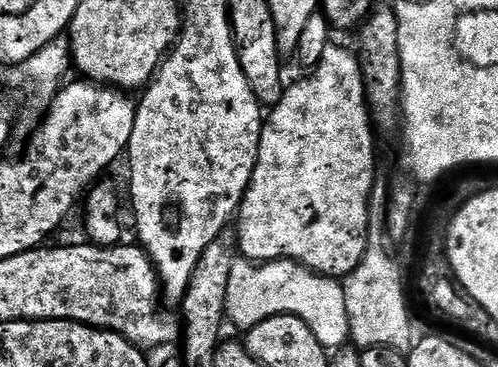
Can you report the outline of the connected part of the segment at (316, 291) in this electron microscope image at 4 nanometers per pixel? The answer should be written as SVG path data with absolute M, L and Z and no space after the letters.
M287 258L261 265L250 261L235 262L230 270L226 306L231 312L247 315L251 324L271 319L273 315L299 315L327 349L342 347L350 339L343 284L337 278L311 273Z

